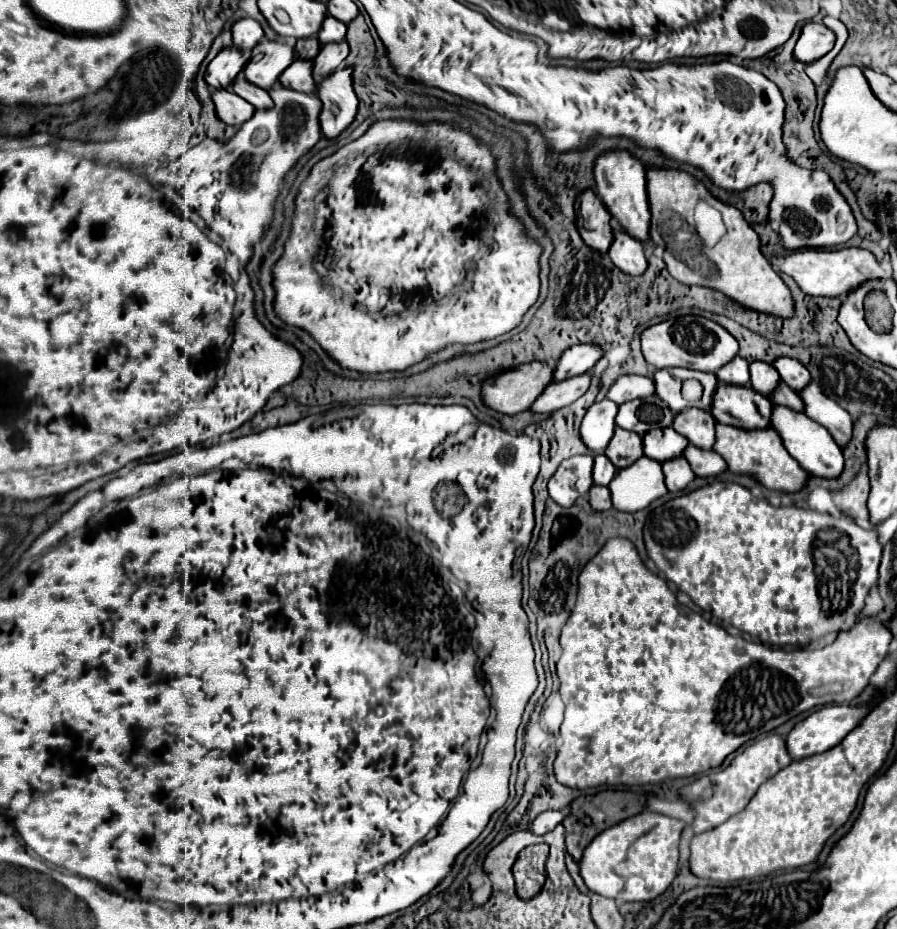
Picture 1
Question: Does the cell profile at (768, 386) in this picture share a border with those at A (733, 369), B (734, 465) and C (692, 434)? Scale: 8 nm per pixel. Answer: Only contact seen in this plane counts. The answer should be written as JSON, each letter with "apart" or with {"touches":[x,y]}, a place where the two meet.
{"A":{"touches":[749,373]},"B":"apart","C":"apart"}

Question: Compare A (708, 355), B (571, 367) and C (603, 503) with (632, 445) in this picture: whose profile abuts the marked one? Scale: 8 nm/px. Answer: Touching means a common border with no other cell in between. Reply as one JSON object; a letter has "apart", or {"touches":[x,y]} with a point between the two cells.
{"A":"apart","B":"apart","C":"apart"}

